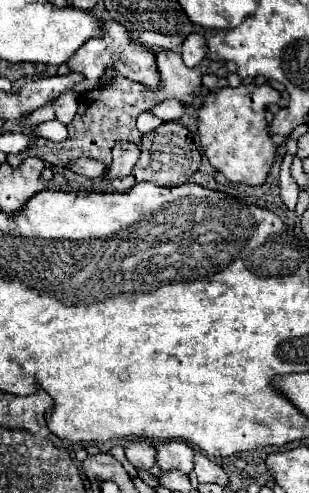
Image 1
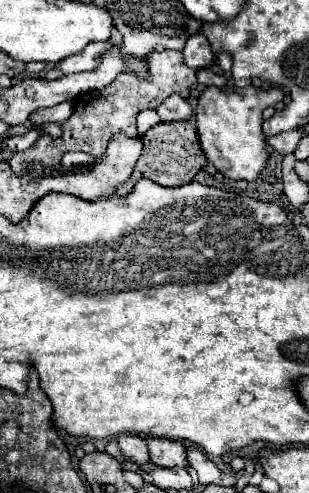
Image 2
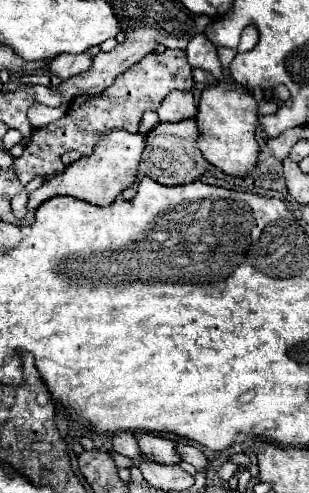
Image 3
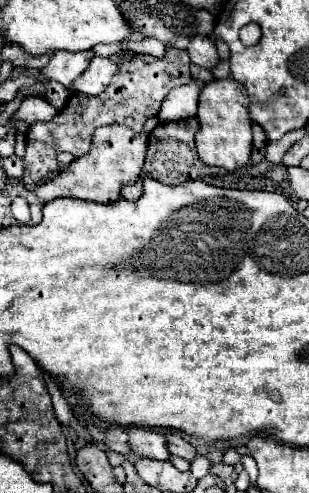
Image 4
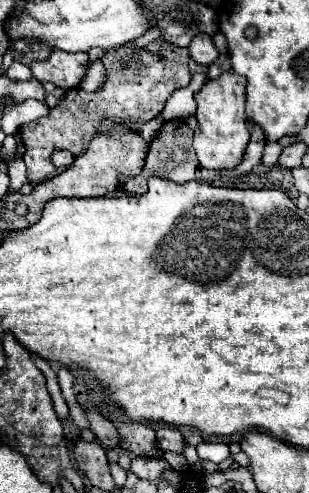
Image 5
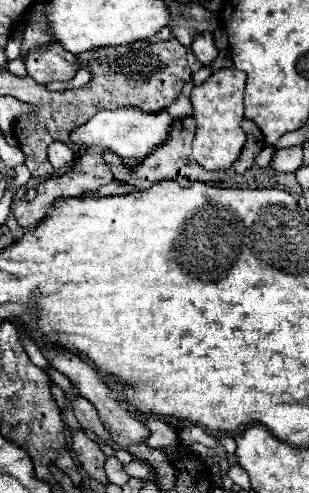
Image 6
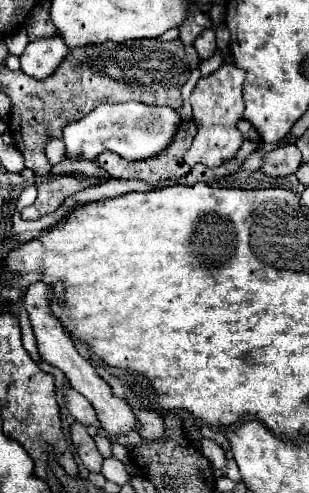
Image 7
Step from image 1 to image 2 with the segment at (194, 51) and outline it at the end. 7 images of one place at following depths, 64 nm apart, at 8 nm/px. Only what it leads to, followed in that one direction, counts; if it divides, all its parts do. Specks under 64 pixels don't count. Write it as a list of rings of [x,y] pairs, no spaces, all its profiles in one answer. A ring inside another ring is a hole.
[[[202,32],[188,38],[182,54],[184,54],[184,62],[190,68],[196,68],[196,70],[198,68],[208,68],[214,62],[214,54],[212,54],[210,44],[208,44],[208,40]]]

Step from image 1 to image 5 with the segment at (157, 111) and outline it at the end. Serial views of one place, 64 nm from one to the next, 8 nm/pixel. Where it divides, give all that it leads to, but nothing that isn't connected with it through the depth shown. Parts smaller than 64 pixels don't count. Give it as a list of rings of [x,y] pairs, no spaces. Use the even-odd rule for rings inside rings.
[[[194,74],[190,84],[172,92],[172,96],[166,100],[164,110],[160,112],[162,118],[166,120],[174,120],[174,118],[188,118],[196,112],[196,100],[194,94],[202,88],[202,84],[206,82],[204,74]]]

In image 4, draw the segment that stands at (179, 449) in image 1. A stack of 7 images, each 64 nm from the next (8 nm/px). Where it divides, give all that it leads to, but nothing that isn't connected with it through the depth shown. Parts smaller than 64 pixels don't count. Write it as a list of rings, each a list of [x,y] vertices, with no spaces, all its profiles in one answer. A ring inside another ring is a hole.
[[[130,426],[130,428],[126,428],[126,432],[130,436],[132,452],[138,458],[170,460],[170,452],[168,452],[164,434],[152,430],[152,428],[144,428],[144,426]]]

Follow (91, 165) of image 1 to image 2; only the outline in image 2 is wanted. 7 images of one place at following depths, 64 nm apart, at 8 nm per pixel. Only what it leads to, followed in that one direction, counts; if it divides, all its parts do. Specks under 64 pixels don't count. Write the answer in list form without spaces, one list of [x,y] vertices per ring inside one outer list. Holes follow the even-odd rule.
[[[67,152],[61,160],[61,164],[68,170],[74,168],[82,168],[82,166],[89,166],[96,162],[96,158],[84,152]]]

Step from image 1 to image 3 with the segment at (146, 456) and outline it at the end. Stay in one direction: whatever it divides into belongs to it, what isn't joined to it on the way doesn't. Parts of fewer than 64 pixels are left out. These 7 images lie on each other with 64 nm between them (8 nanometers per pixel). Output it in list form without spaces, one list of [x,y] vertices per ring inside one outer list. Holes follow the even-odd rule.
[[[118,432],[114,438],[112,438],[112,444],[114,444],[114,450],[122,456],[128,456],[130,460],[140,460],[142,458],[142,452],[140,452],[140,446],[134,438],[132,432]]]

